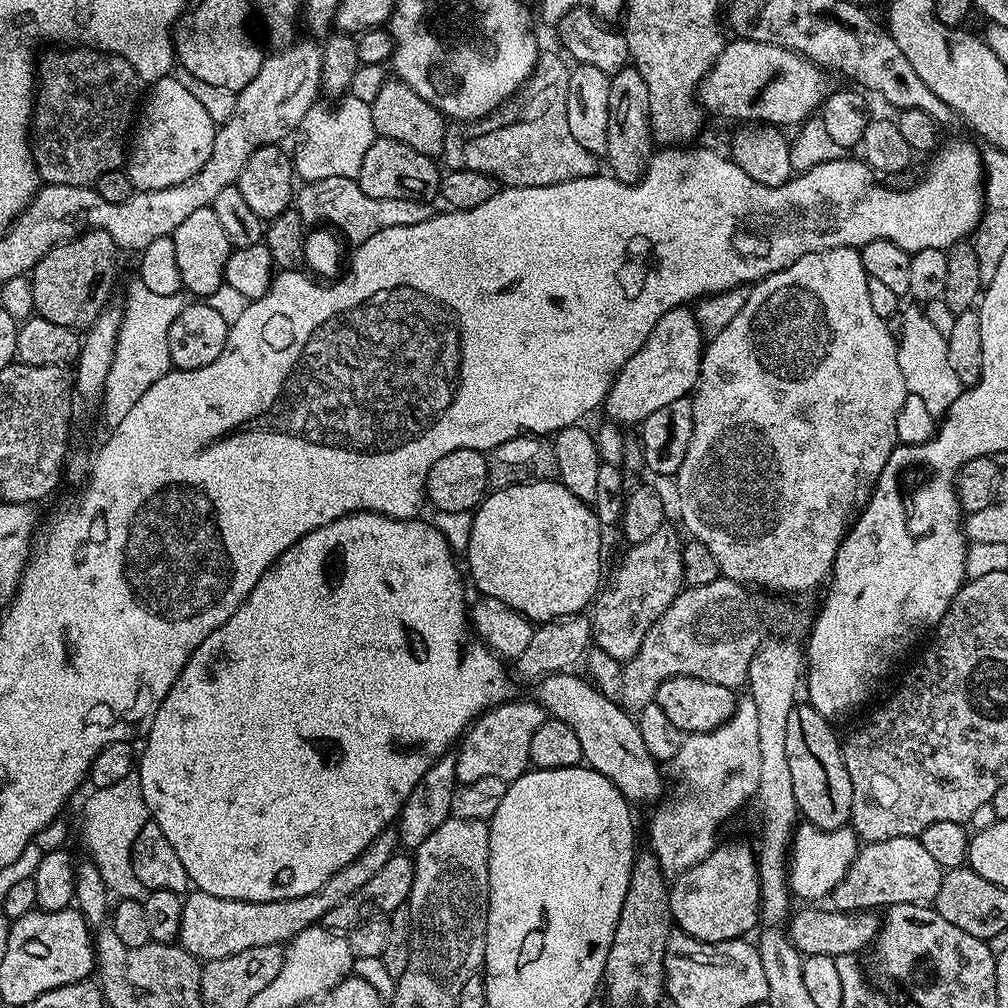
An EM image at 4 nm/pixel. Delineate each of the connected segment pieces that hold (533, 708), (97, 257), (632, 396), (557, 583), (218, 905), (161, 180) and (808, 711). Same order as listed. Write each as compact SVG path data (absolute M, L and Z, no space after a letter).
M519 698L506 700L503 704L497 704L477 716L459 741L460 752L455 753L457 781L460 784L469 784L478 782L478 778L502 778L511 782L523 776L530 768L530 741L534 739L538 726L542 726L545 719L544 707L532 698L529 700L519 700Z
M101 228L83 232L81 236L54 246L54 250L42 257L30 273L35 315L58 322L58 326L87 330L98 314L109 307L112 283L116 280L116 255L116 244Z
M691 307L672 308L662 314L638 354L617 372L602 405L603 411L608 411L609 418L616 424L636 426L654 414L654 410L688 396L700 380L700 358L705 347L706 337Z
M559 479L529 480L526 484L497 488L489 491L472 512L470 546L466 553L468 572L480 596L505 604L537 625L574 616L583 613L602 588L600 531L602 525L591 504L566 490Z
M389 830L378 834L378 838L354 862L342 866L334 878L330 878L314 894L302 894L302 898L286 898L278 902L242 902L230 898L214 898L214 894L206 894L192 890L183 897L182 926L178 937L179 947L195 956L201 962L226 958L234 954L242 954L242 950L250 950L254 946L270 946L271 944L287 944L302 930L319 925L334 906L346 902L354 890L358 890L369 878L374 878L390 858L397 855L398 836Z
M175 75L163 76L160 80L151 81L148 97L143 97L142 107L138 112L138 123L134 128L134 135L130 140L130 147L126 152L126 171L133 189L166 190L170 186L184 184L188 178L198 174L202 166L206 166L206 158L210 158L210 150L214 146L214 138L218 125L206 114L206 109L178 82Z
M798 702L790 710L790 719L786 722L786 754L790 758L790 774L794 781L794 798L797 813L807 823L824 832L845 827L852 818L852 787L850 774L846 774L842 740L831 728L829 717L818 714L807 702Z

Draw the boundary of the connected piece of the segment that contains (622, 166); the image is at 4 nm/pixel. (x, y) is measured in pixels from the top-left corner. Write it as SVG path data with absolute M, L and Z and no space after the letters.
M625 66L621 72L611 73L610 76L610 122L606 126L606 150L604 151L606 161L608 160L607 171L624 184L634 184L641 176L644 175L644 171L648 169L648 161L651 160L653 151L654 137L652 135L652 123L650 122L650 90L646 90L646 81L642 79L642 74L638 74L638 70L636 68Z

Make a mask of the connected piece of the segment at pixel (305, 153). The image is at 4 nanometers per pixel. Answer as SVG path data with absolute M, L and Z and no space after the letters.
M351 94L337 99L333 108L327 108L323 102L313 104L310 110L306 110L302 122L296 127L294 141L296 149L291 149L292 167L297 177L301 176L301 181L311 182L322 178L350 178L356 180L362 170L362 158L366 158L366 150L376 139L374 130L374 118L372 117L372 106L369 101L358 98Z

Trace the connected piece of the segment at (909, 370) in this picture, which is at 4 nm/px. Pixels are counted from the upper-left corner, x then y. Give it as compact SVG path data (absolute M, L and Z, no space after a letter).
M912 306L903 309L903 323L898 328L898 366L902 370L902 378L906 382L909 393L917 395L926 402L926 407L935 418L943 417L948 407L960 397L962 385L958 374L950 367L948 353L948 337L923 312L923 307Z

